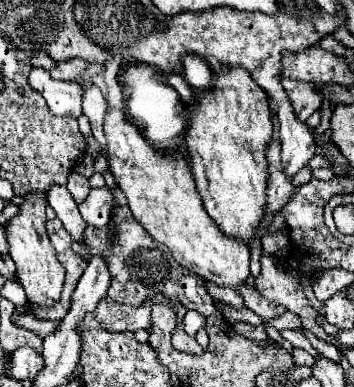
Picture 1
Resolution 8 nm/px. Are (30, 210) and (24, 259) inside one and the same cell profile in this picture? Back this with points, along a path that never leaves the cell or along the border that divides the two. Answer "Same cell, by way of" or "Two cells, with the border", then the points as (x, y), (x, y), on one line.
Same cell, by way of (28, 240)

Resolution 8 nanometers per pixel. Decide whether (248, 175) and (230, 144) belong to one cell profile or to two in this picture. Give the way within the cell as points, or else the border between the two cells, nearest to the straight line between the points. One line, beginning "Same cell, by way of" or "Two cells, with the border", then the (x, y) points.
Same cell, by way of (231, 161)

